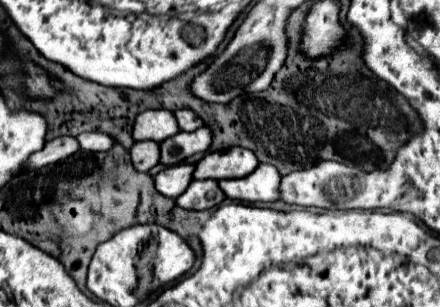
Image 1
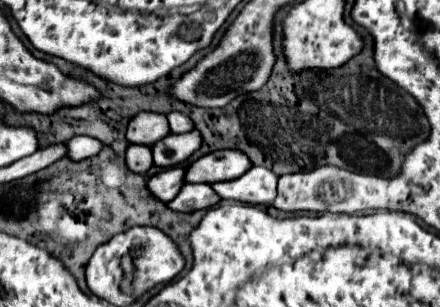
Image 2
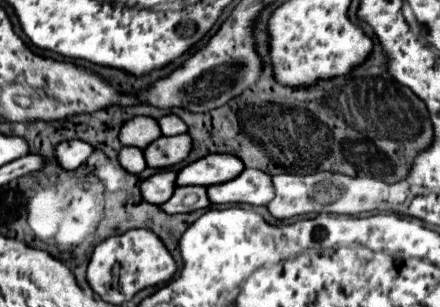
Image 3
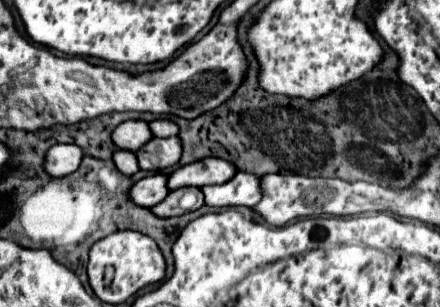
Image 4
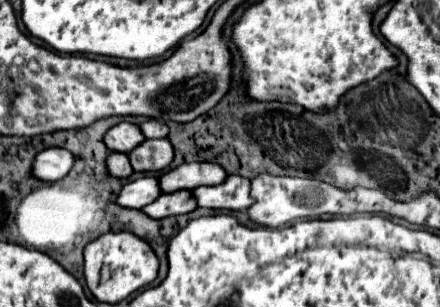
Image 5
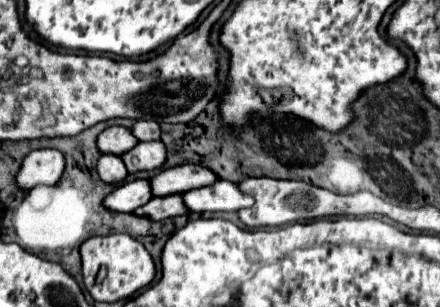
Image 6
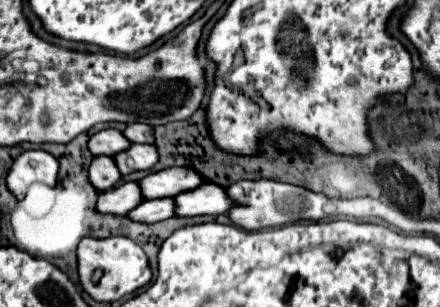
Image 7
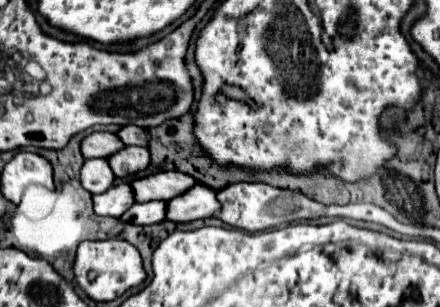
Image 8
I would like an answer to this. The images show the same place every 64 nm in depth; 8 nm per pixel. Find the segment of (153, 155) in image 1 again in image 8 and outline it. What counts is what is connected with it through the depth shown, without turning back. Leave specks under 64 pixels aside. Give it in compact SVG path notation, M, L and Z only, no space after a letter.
M92 158L92 160L84 162L84 166L80 170L80 180L88 192L102 194L110 186L114 186L116 176L112 174L112 168L106 158Z

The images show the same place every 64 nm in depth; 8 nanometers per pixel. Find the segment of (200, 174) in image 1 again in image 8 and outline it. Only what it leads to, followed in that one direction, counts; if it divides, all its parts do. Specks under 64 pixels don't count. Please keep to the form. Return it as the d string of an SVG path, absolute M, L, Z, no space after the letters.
M168 170L156 172L132 182L132 190L136 192L136 202L150 202L150 200L172 200L180 196L188 188L192 188L196 180L190 174Z

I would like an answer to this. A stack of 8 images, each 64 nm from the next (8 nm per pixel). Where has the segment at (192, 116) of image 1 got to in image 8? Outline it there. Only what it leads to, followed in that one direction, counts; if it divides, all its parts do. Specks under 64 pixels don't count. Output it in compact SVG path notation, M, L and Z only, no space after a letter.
M134 124L124 126L118 132L118 136L120 136L120 140L124 140L126 146L148 146L148 142L150 142L148 130L142 126L134 126Z

